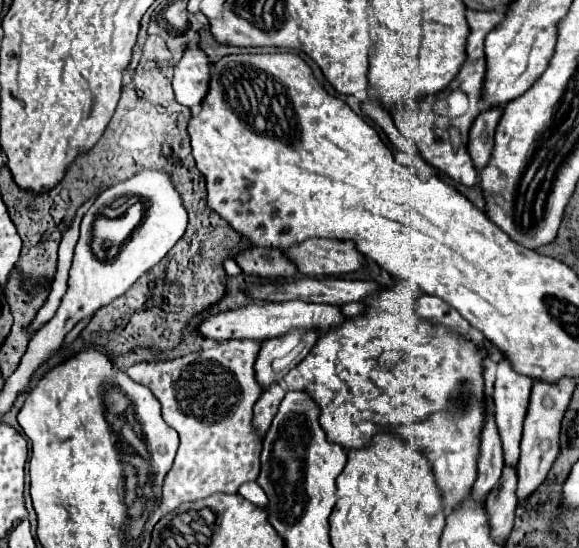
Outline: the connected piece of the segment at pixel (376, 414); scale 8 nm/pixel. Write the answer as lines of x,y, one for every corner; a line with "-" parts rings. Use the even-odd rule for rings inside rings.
397,279
395,285
385,287
385,293
377,293
377,297
369,297
369,301
363,301
367,305
367,311
359,317
351,317
345,321
345,325
341,325
341,329
331,329
329,333
321,335
319,341
315,343
315,347
309,351
309,355
305,357
305,361
301,361
301,365
295,365
295,369
291,369
285,375
285,383
289,389
305,389
307,393
313,395
313,399
321,405
321,427
325,429
325,433
329,433
331,441
337,441
339,445
347,447
347,449
359,449
359,447
367,447
371,443
371,437
379,431
385,429
399,429
399,433
403,433
403,437
421,453
425,453
425,457
431,461
435,477
437,477
437,485
441,485
441,489
445,491
445,513
451,513
451,509
461,503
467,493
471,491
471,485
477,477
475,469
477,469
477,441
479,441
479,433
481,433
481,425
485,419
485,409
481,409
481,401
483,401
483,357
479,355
479,347
481,347
481,339
469,335
469,341
463,339
461,335
449,331
449,329
441,329
439,325
429,325
427,321
419,319
413,315
413,301
417,297
421,297
425,291
415,285
409,283
405,279
-
367,421
381,425
381,427
367,427

